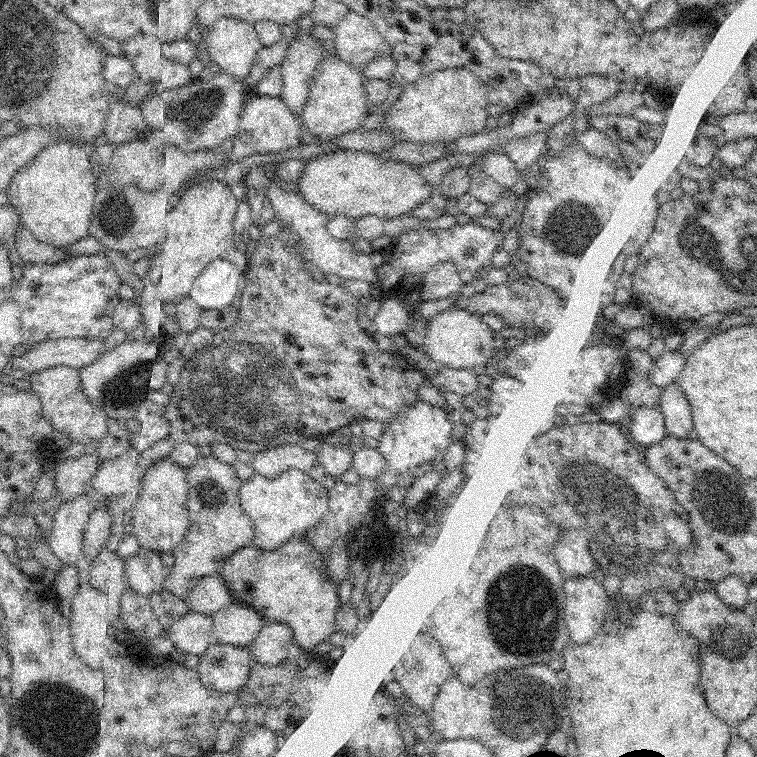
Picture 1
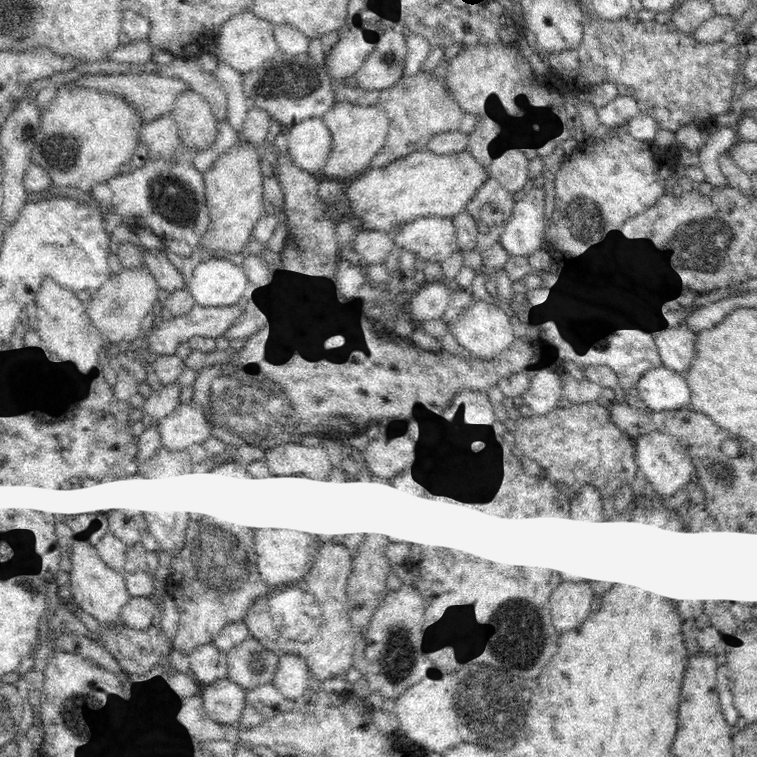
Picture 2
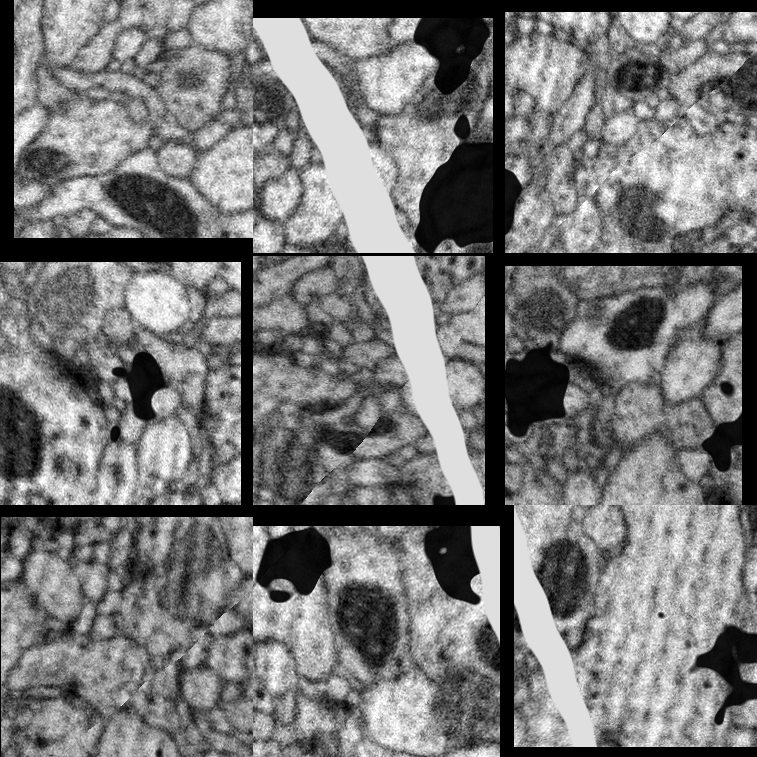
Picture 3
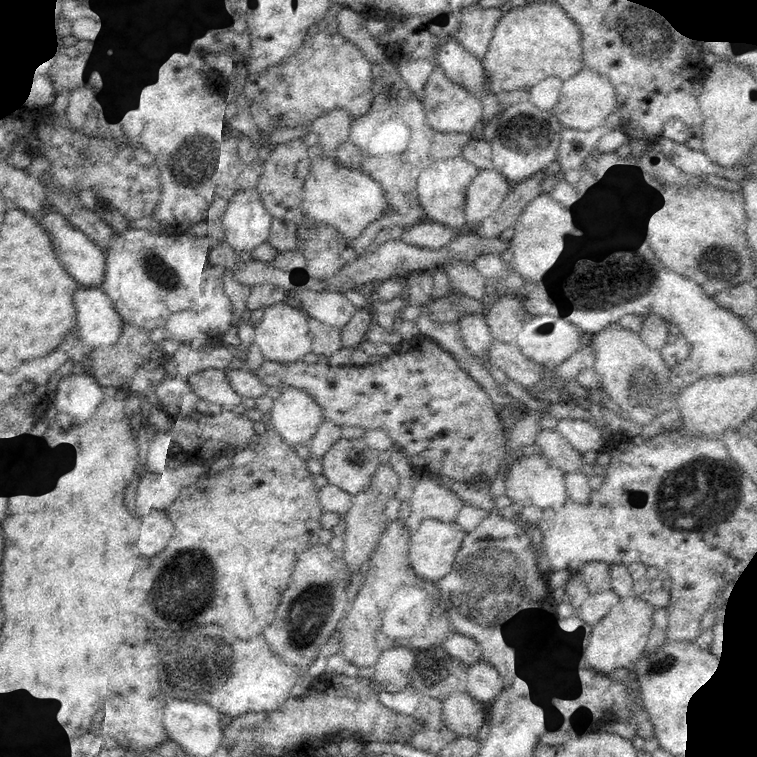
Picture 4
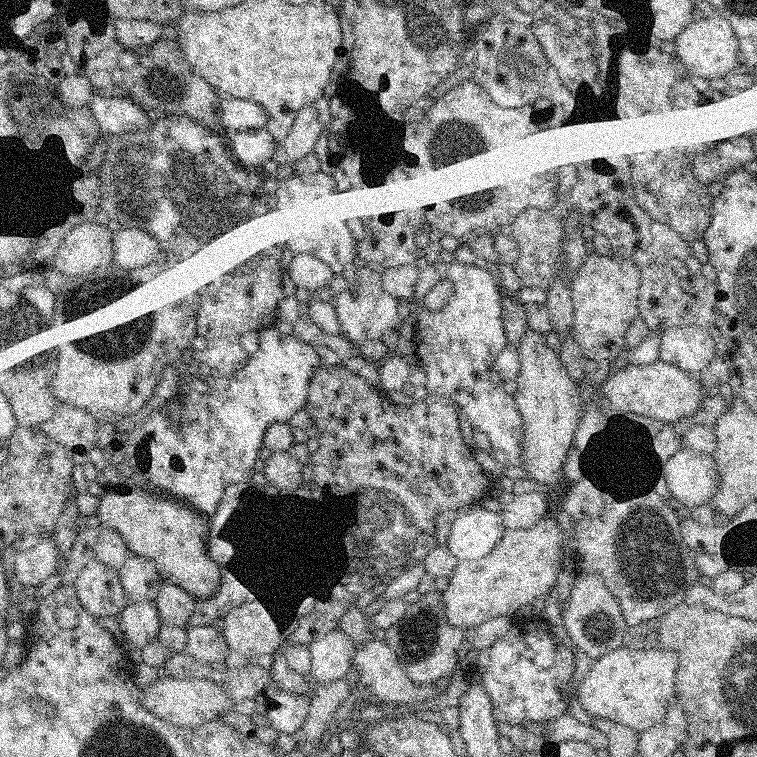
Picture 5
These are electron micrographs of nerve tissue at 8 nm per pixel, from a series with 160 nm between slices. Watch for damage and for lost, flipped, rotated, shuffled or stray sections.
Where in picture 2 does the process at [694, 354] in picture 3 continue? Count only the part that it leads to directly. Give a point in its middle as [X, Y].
[664, 389]

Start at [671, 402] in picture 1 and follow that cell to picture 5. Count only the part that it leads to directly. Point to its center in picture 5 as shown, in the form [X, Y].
[238, 114]

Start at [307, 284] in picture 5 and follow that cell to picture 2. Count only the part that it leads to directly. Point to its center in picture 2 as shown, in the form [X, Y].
[546, 391]

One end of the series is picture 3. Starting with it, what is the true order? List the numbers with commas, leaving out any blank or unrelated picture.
3, 4, 2, 1, 5

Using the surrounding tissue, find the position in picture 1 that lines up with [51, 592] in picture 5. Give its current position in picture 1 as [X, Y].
[237, 723]

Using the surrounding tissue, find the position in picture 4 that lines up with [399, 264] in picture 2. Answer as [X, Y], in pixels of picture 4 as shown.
[370, 296]

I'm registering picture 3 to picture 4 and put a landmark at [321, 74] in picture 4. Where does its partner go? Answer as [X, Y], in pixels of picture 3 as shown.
[531, 84]

